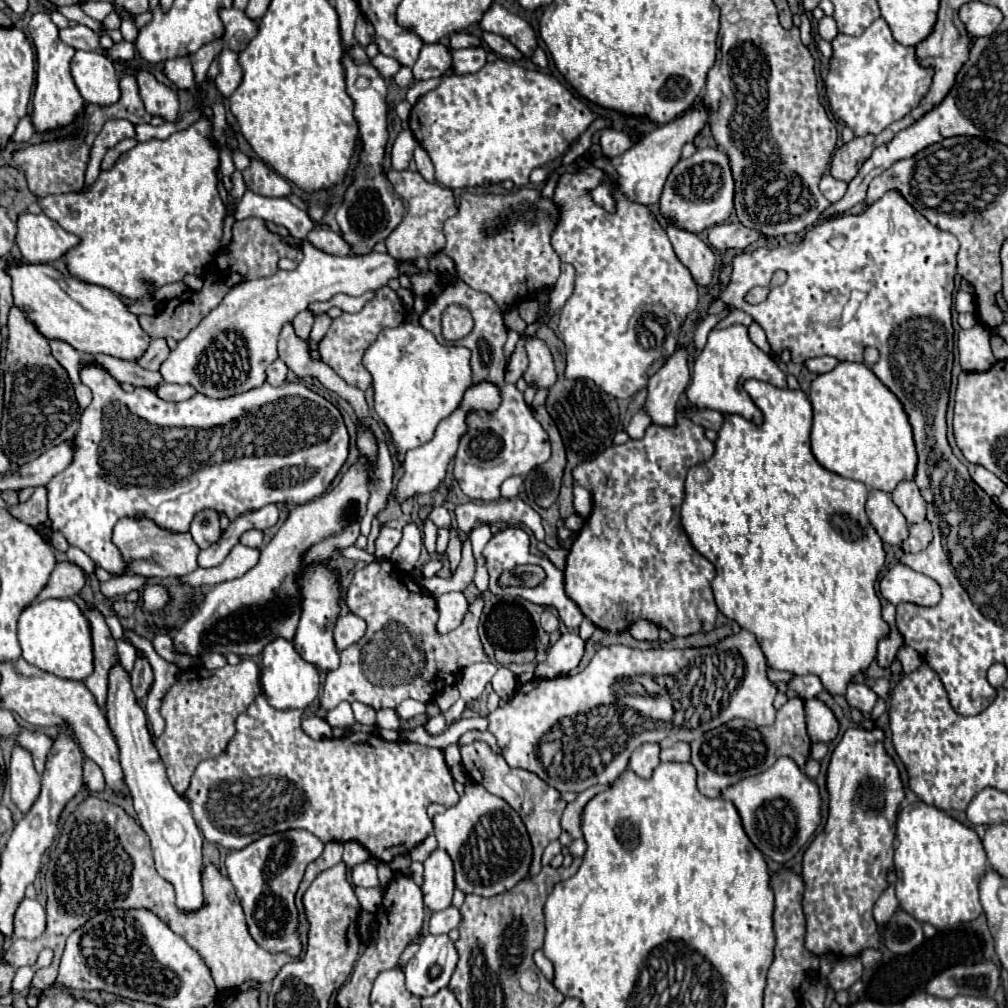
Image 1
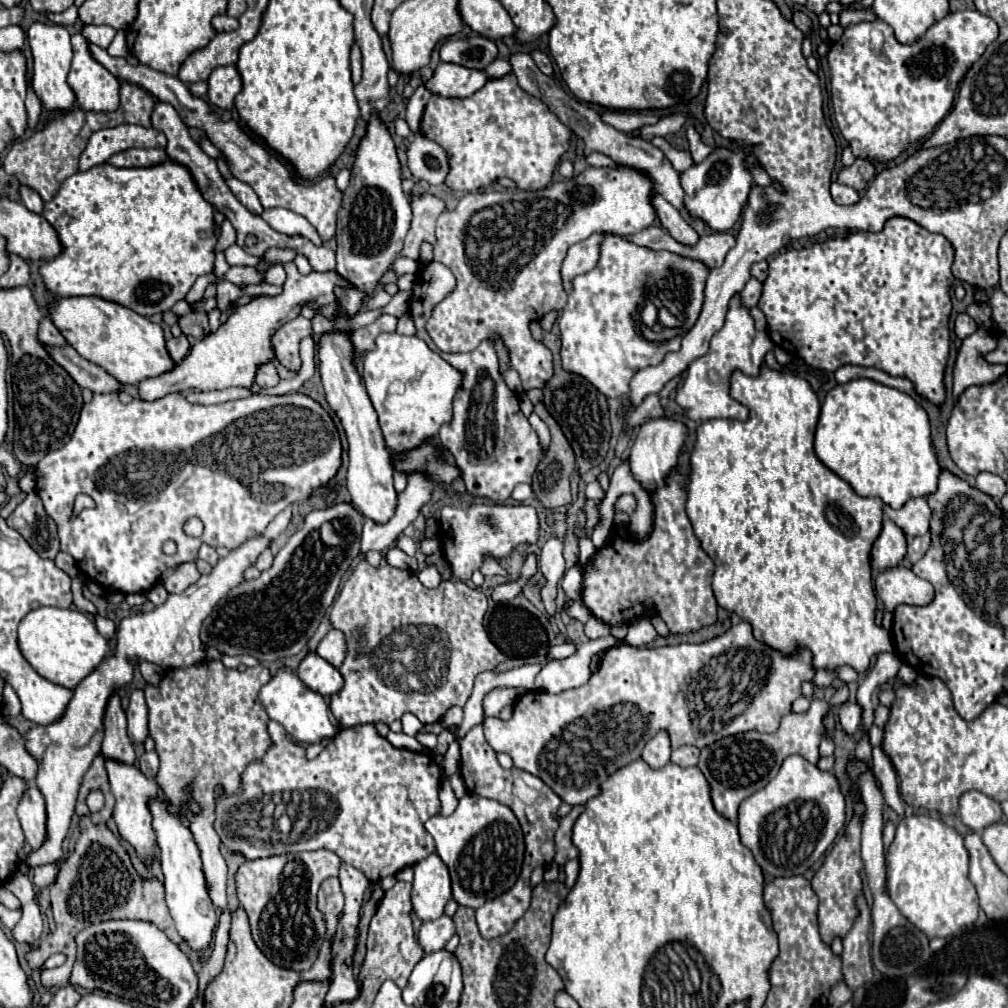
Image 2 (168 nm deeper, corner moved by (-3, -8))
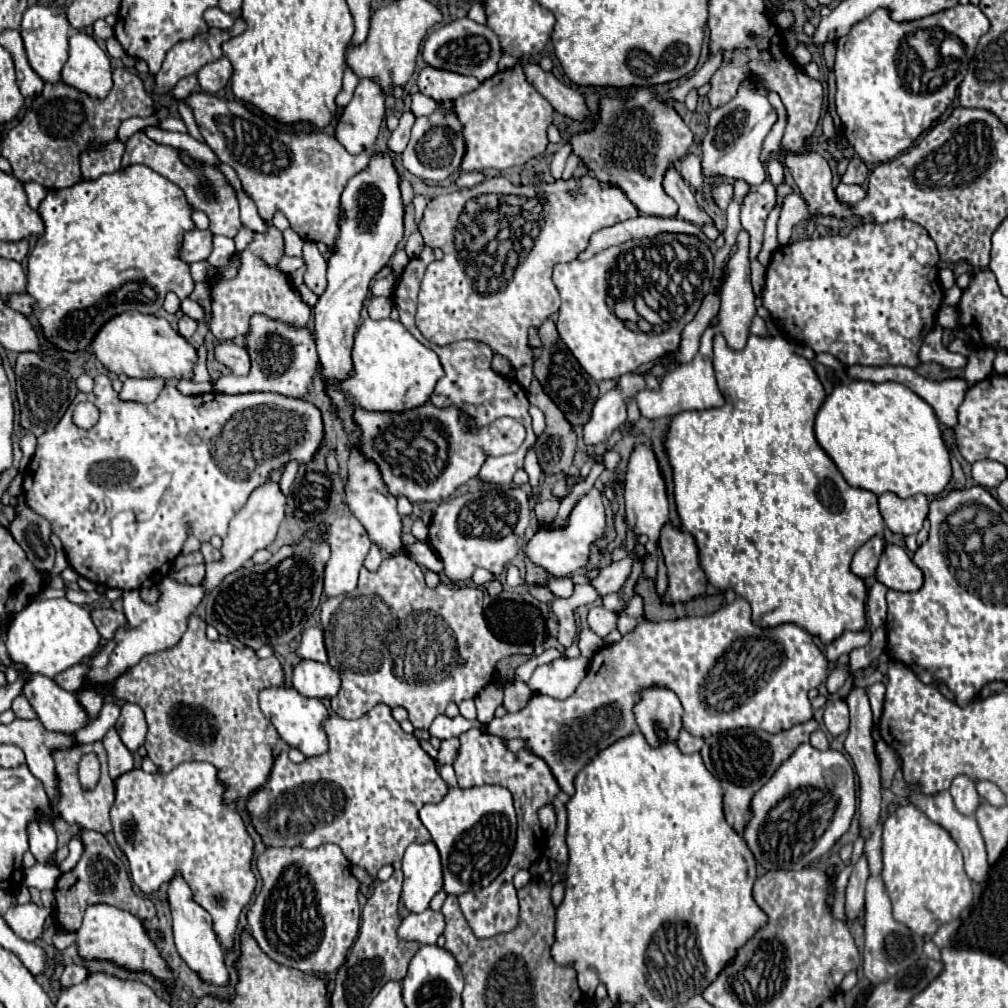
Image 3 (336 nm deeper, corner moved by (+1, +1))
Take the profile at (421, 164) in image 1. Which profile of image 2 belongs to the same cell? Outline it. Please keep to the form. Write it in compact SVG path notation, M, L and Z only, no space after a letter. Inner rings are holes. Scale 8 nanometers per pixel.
M419 133L407 149L407 167L415 179L441 185L449 173L449 155L439 143Z

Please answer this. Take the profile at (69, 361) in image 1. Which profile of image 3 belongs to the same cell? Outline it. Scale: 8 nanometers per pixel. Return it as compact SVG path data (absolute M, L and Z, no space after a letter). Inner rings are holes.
M17 294L9 298L9 304L13 310L25 314L25 316L33 316L33 298L29 298L29 294Z

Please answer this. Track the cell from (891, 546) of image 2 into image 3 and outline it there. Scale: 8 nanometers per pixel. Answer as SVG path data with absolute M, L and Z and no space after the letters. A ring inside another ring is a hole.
M879 534L879 536L873 536L869 538L869 542L865 542L853 556L853 562L851 562L851 570L861 576L861 578L867 578L867 576L873 576L875 574L875 568L879 564L879 558L885 550L887 542L885 538Z

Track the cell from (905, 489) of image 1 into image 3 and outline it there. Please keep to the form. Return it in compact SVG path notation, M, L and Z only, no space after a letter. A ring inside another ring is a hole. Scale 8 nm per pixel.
M891 492L879 496L879 510L885 520L885 526L891 532L909 536L917 534L927 518L927 498L923 494L911 498L899 498Z

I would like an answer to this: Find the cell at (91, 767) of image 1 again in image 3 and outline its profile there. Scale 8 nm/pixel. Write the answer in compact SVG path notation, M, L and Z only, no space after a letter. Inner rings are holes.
M93 742L93 744L79 744L79 746L69 748L69 750L57 750L57 752L53 752L53 758L55 758L55 764L57 764L59 790L61 790L61 800L59 800L59 804L55 806L57 812L59 812L59 814L63 816L63 820L69 822L69 824L77 824L77 826L81 826L81 828L107 834L107 832L111 830L109 808L113 806L113 800L115 800L115 784L113 784L113 780L109 778L109 772L107 772L107 756L105 756L103 744L101 744L101 742ZM93 752L97 754L97 758L99 758L99 762L101 762L101 778L99 778L99 784L97 784L95 790L83 790L81 784L79 784L77 766L79 766L81 756L93 754Z

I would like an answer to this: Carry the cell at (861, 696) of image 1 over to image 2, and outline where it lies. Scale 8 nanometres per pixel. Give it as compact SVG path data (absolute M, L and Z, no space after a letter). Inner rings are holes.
M847 701L839 707L839 725L847 735L853 735L859 729L861 723L861 707L857 703Z

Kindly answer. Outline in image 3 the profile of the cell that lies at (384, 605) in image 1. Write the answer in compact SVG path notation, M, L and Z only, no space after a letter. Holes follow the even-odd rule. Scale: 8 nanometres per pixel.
M407 554L385 558L377 572L363 568L355 594L325 598L321 604L321 628L325 632L329 664L343 680L339 694L331 698L333 712L351 720L367 714L377 704L391 708L403 706L409 712L411 724L423 730L429 730L431 722L445 712L449 702L459 704L461 700L475 698L479 690L493 680L497 660L517 652L533 652L533 646L513 646L491 634L483 616L483 590L477 586L451 588L447 584L429 588L421 568Z

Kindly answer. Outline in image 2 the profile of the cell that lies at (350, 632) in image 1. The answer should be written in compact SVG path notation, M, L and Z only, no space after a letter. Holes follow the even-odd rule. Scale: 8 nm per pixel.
M331 629L317 645L317 653L319 657L323 657L325 661L329 661L333 667L341 667L343 659L345 659L345 639L341 635L341 631Z

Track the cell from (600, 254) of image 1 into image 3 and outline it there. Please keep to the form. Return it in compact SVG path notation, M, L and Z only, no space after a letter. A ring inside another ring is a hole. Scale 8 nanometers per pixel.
M693 238L693 248L697 248L699 252L705 252L707 256L707 264L705 264L705 276L698 292L695 295L694 302L687 307L685 316L679 320L679 328L669 328L661 334L645 334L645 332L633 332L629 330L623 320L619 320L611 306L607 304L609 298L609 280L613 274L613 268L617 266L619 254L627 252L627 244L619 244L619 246L611 246L599 254L595 254L593 258L589 258L587 262L567 262L567 264L559 264L553 270L553 282L561 294L561 308L559 308L559 318L557 318L557 332L559 338L569 346L571 354L577 358L577 362L585 368L585 372L593 378L593 380L619 380L623 374L637 370L639 366L651 362L653 358L675 350L679 346L679 332L683 328L683 324L687 324L695 312L698 312L705 292L711 286L711 278L713 278L713 258L707 252L707 246L703 242L699 242L697 238Z

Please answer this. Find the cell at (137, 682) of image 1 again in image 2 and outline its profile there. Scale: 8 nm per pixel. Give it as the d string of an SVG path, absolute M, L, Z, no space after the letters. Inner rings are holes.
M141 689L131 693L127 721L129 721L129 739L133 743L143 743L149 735L149 729L147 729L147 705Z

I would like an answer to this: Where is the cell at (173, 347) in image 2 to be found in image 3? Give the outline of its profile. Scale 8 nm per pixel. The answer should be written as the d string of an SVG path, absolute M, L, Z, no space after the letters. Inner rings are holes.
M183 316L183 318L179 320L179 328L177 328L177 332L179 332L185 340L189 340L189 338L195 334L195 330L197 330L197 322L191 320L189 316Z

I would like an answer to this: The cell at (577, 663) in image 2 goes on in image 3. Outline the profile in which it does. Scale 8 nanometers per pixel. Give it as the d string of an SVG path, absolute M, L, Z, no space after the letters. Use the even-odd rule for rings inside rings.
M583 656L559 658L549 664L537 666L527 684L535 694L547 694L563 700L575 692L577 684L587 674L587 668L589 660Z

